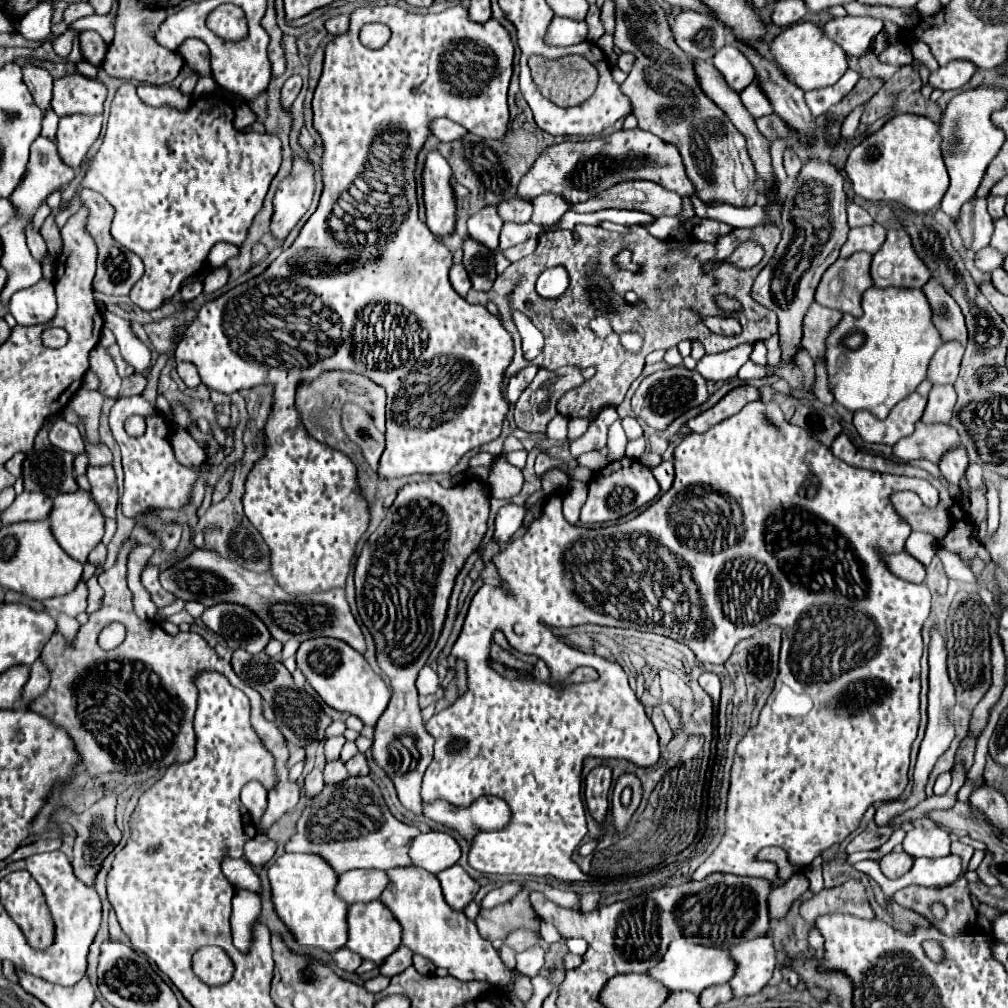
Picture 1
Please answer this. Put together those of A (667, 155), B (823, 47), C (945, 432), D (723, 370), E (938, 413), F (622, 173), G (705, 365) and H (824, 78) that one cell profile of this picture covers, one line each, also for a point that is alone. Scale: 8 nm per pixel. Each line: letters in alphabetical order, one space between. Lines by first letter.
A F
B H
C
D G
E

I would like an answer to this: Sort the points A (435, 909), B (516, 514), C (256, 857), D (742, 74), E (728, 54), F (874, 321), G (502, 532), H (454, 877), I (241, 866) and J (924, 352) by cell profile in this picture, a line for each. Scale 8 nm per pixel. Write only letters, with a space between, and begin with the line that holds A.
A
B G
C
D E
F J
H
I

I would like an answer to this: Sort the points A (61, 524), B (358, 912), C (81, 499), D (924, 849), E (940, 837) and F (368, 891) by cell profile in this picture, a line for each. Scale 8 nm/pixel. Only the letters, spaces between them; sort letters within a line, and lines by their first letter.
A C
B
D E
F

